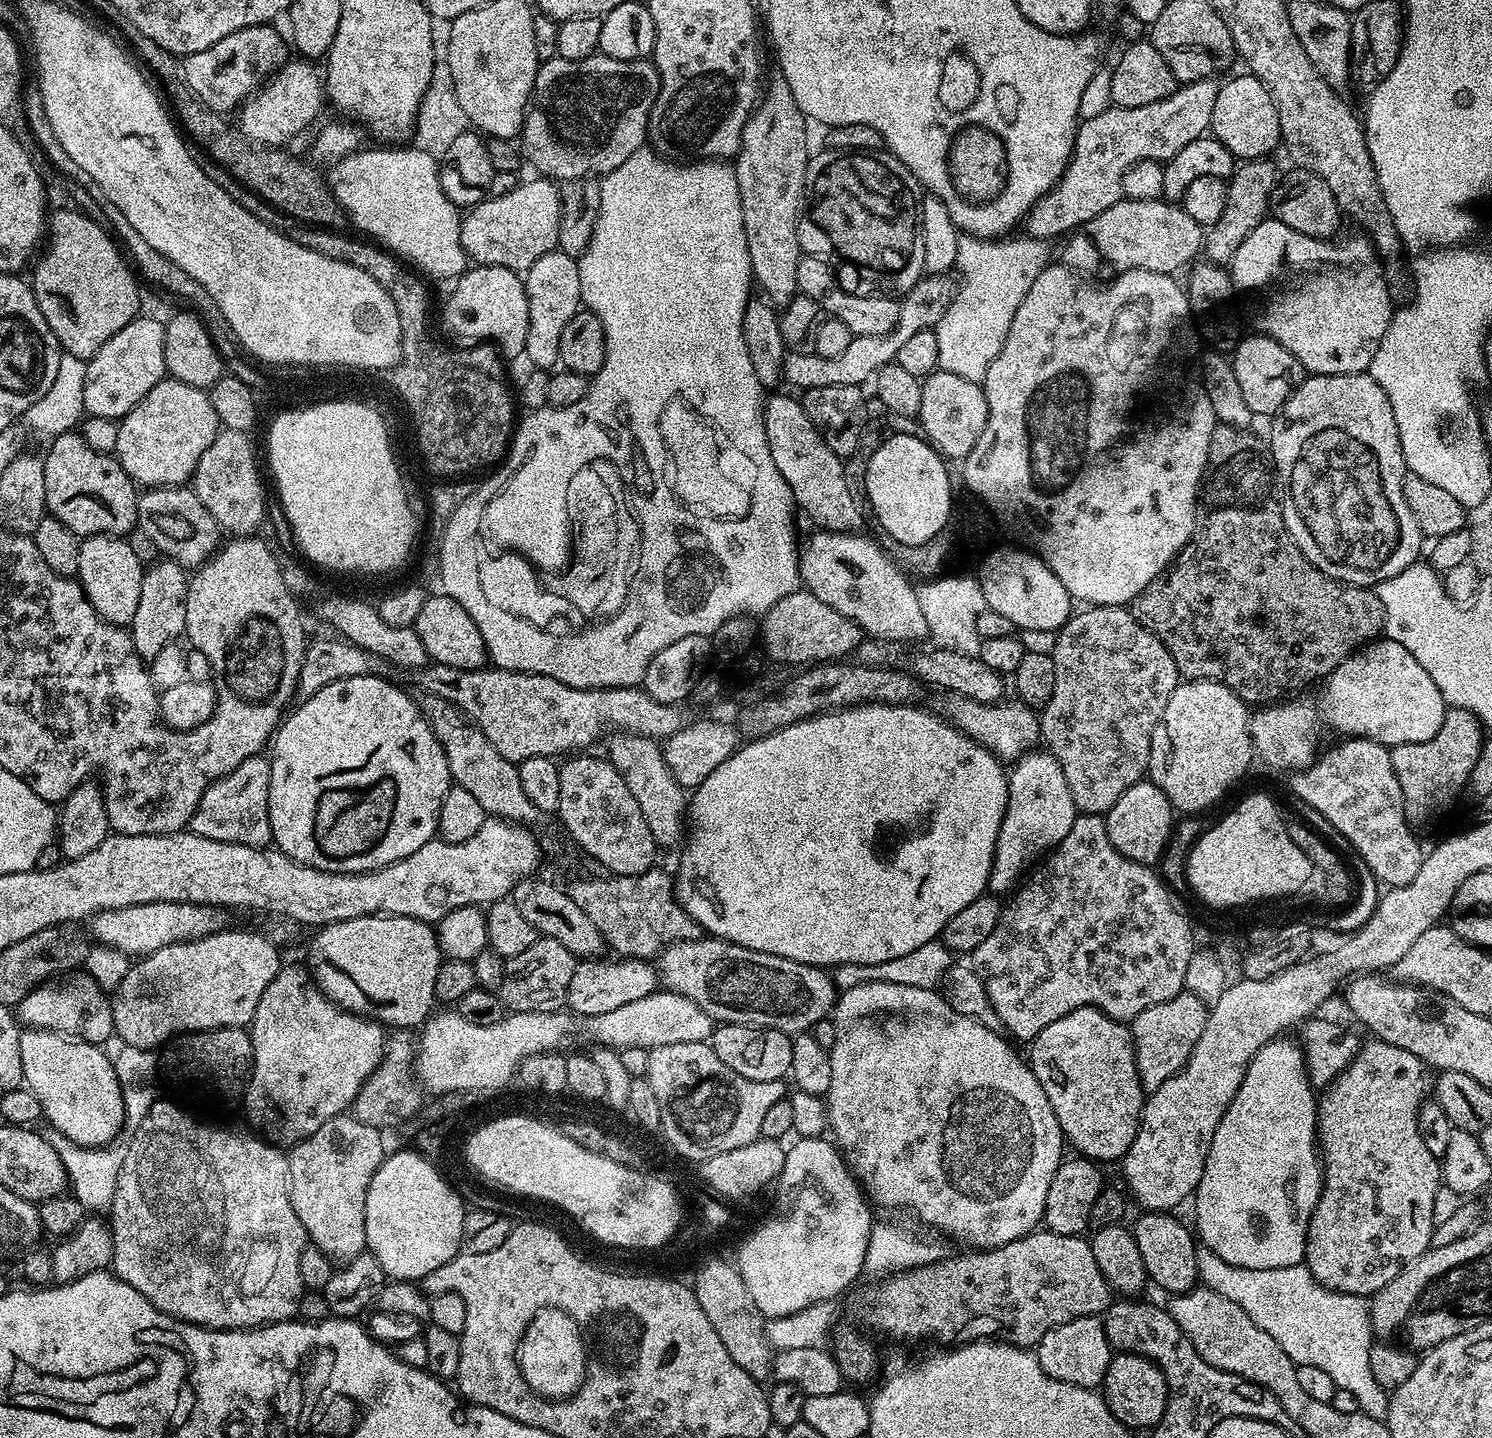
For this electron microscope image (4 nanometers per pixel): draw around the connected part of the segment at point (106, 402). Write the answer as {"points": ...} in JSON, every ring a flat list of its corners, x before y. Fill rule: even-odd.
{"points":[[137,315,110,342,106,342,87,361,86,386,82,390,82,402,87,415,98,418,110,418,117,422,123,420,158,382,165,379,166,366,166,334,165,321,155,320,152,316]]}

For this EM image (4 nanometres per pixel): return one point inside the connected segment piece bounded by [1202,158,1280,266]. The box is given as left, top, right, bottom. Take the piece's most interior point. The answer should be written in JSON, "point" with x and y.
{"point":[1250,186]}

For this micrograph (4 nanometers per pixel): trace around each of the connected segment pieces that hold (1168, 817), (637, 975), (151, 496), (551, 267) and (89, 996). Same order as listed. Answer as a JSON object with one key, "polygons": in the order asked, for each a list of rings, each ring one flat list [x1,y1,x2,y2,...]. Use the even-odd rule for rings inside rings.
{"polygons":[[[1145,778,1130,786,1114,802,1114,806,1104,816,1106,834,1110,834,1110,842,1118,854,1130,858,1139,864,1155,865,1163,854,1168,838,1174,827,1174,809,1172,803,1158,790,1158,786]],[[584,958,577,963,568,987,567,1011,580,1018,607,1014,609,1010,618,1010,618,1006,626,1006,626,1002,635,1002,637,998,646,998,646,994,657,991,658,972,653,965,651,968,648,960,608,959]],[[191,487,145,489,136,502,137,527,153,539,156,550,169,560,175,560,186,570,195,570,216,553,222,543,222,529,198,502]],[[562,251,547,252,523,273,526,302,530,306,530,324,526,330,524,356,536,370,552,370,560,364,558,342,566,322,581,311,580,266,577,257]],[[73,970,51,982,39,984,33,992,26,994,26,998,22,998,18,1006,18,1020,21,1025,29,1028,45,1028,51,1032,62,1032,66,1036,75,1036,77,1040,85,1040,101,1046,107,1045,107,1040,113,1039,114,1036,114,1018,109,993,103,992,98,982,94,982,94,978,90,978,82,970]]]}

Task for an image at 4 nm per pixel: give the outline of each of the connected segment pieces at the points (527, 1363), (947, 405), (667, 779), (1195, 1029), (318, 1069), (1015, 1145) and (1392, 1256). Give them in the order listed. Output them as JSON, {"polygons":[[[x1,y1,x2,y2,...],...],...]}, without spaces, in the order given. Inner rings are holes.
{"polygons":[[[543,1308,536,1317,529,1322,528,1329,524,1331,524,1337,520,1340,520,1350,518,1353,518,1363,520,1373,524,1375,524,1380,528,1387,538,1396,543,1396,546,1400,566,1400,574,1395,582,1386,585,1376,590,1367,590,1352,584,1349,585,1333,579,1324,574,1322,572,1316,568,1316,560,1308]],[[937,370,923,377,920,389,922,402,918,421,924,427,923,435,941,456,949,461,963,461,970,450,974,450,974,442,978,442,978,434,982,434,986,426,988,407,983,387,977,381]],[[616,732,609,735,607,740,606,759,614,766,614,770,622,774,622,778,626,778,630,794,638,798,638,806,642,806,642,818,646,818,650,834,654,834,661,849,675,849,686,836,685,825,684,828,680,825,680,819,683,821,686,816,686,792,670,774,664,762,663,747,649,736,639,736,633,732]],[[1183,991,1170,1002,1158,1002,1158,1006,1150,1006,1150,1010,1142,1010,1130,1022,1134,1054,1138,1066,1138,1078,1145,1093,1151,1094,1162,1086,1171,1076,1176,1076,1184,1067,1198,1046,1198,1038,1202,1038,1202,1030,1208,1021,1210,1008,1194,994]],[[288,963,281,966,274,982,266,986,262,999,258,1001,250,1035,252,1067,242,1100,244,1096,244,1108,248,1111,249,1122,253,1124,251,1127,277,1146,291,1146,305,1140,318,1130,318,1126,330,1122,330,1118,347,1113,366,1078,370,1078,372,1071,380,1065,386,1043,385,1025,338,1007,317,987,307,967,299,968]],[[870,982,869,984,854,986,853,989,841,991,836,997,836,1006,830,1013,830,1019,834,1022,834,1046,830,1050,830,1090,826,1097,828,1105,828,1126,831,1139,844,1156,848,1168,853,1176,860,1181,861,1188,864,1189,865,1196,869,1201,874,1202,877,1209,880,1208,913,1208,922,1219,928,1224,933,1224,940,1232,945,1232,948,1236,953,1236,956,1240,961,1240,964,1246,972,1250,983,1250,986,1248,997,1248,1006,1242,1020,1240,1027,1232,1037,1231,1041,1227,1044,1218,1044,1207,1046,1206,1046,1193,1050,1190,1050,1178,1058,1170,1060,1161,1065,1159,1066,1141,1064,1132,1058,1126,1058,1118,1050,1106,1050,1098,1046,1098,1046,1090,1038,1082,1038,1078,1033,1074,1031,1067,1000,1037,999,1031,992,1031,979,1023,972,1017,966,1017,965,1014,958,1014,958,1011,952,1010,947,1002,943,1000,939,991,931,988,919,988,918,986,892,985,890,982]],[[1375,1038,1361,1043,1360,1053,1352,1059,1350,1066,1333,1084,1328,1085,1319,1093,1316,1105,1316,1138,1318,1152,1322,1157,1322,1171,1324,1173,1324,1189,1320,1191,1318,1206,1308,1223,1308,1237,1306,1238,1306,1250,1304,1251,1304,1264,1314,1274,1314,1278,1322,1286,1326,1286,1335,1292,1342,1294,1354,1294,1371,1298,1382,1290,1406,1265,1414,1262,1423,1252,1432,1247,1432,1230,1434,1227,1434,1194,1438,1194,1442,1183,1442,1164,1430,1150,1422,1143,1418,1135,1418,1110,1424,1103,1430,1092,1430,1076,1426,1071,1426,1065,1410,1050,1402,1050,1402,1046,1390,1046,1390,1042,1382,1042]]]}

